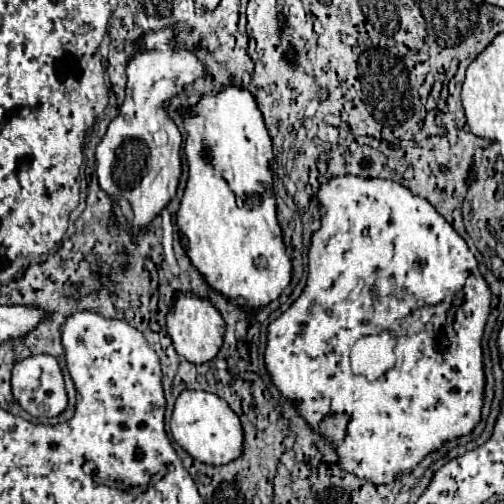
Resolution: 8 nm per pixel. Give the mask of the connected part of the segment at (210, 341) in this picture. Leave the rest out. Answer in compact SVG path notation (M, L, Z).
M177 293L175 303L167 315L167 333L179 357L187 359L189 363L201 365L201 363L209 363L219 353L223 345L225 321L209 301L199 299L193 293Z

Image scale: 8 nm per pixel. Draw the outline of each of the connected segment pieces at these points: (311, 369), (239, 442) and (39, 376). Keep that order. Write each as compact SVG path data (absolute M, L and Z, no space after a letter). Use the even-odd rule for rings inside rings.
M345 175L345 177L335 177L329 183L325 183L319 189L317 197L319 197L319 203L323 207L323 219L321 219L321 229L313 233L311 247L309 247L309 279L307 279L307 285L305 285L301 297L281 317L277 317L269 325L265 363L267 363L267 369L269 369L277 389L287 399L299 401L299 413L315 431L319 429L321 419L329 413L349 415L345 439L337 445L337 453L341 457L339 463L349 473L353 473L357 477L365 477L373 483L391 483L397 475L411 473L427 453L439 449L447 439L467 435L479 423L481 405L483 405L483 381L485 381L481 340L489 316L491 293L485 279L481 277L481 273L477 269L475 255L469 251L467 243L457 235L457 231L429 205L429 201L413 197L411 191L401 187L399 183L389 181L389 179L363 179L363 177ZM459 291L463 291L463 295L465 295L463 303L455 311L455 321L451 325L447 325L447 311L449 311L449 307ZM383 331L389 331L391 337L396 341L395 347L399 341L399 363L397 363L396 355L395 366L373 383L369 383L365 377L353 375L353 371L349 367L349 355L351 355L355 341L359 341L359 337L367 337L367 333L383 333ZM439 331L443 331L441 337L437 337ZM419 337L423 339L423 345L419 345L419 349L407 349L407 345L411 345L411 341L419 341Z
M183 391L171 417L173 439L197 461L225 465L243 455L243 425L239 415L221 397L207 391Z
M31 355L13 365L13 375L11 375L11 387L13 387L13 397L15 401L33 417L45 419L45 417L55 417L65 411L67 407L67 393L63 385L63 373L55 357L51 355Z

